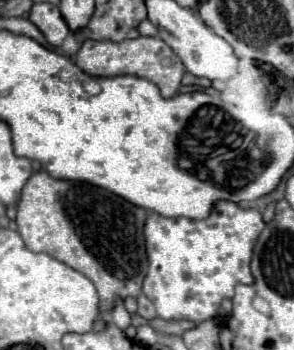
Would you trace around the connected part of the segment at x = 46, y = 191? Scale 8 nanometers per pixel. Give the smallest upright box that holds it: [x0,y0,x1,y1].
[16,169,146,311]

